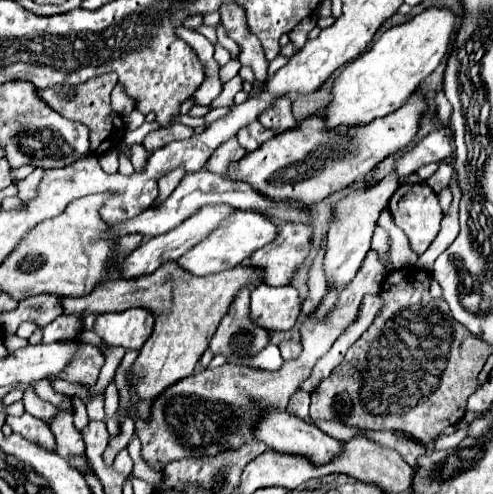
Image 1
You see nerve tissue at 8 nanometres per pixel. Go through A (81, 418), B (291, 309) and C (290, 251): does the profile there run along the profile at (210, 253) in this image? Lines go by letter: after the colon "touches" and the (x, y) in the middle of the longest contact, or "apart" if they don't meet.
A: apart
B: apart
C: touches (264, 245)

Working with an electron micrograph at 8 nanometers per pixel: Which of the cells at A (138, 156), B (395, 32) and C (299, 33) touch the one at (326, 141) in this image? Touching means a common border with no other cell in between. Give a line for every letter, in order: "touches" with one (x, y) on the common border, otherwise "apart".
A: apart
B: touches (366, 123)
C: apart

